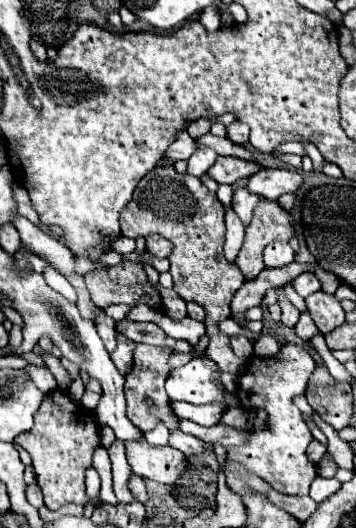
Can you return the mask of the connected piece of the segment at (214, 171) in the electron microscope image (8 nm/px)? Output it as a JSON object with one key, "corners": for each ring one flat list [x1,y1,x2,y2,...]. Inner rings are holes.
{"corners":[[219,156,215,166,207,170,211,178,215,178,219,184,233,184,241,178,249,178,255,174,261,166,253,160,241,160,241,158,231,158,231,156]]}

